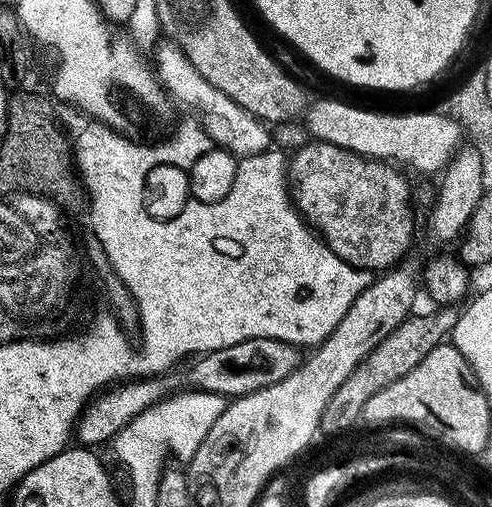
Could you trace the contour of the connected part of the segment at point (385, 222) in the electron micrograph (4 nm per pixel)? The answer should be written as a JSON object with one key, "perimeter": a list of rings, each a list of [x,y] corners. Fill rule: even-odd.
{"perimeter":[[[309,141],[288,160],[287,186],[302,220],[325,238],[342,264],[384,273],[404,260],[413,243],[411,183],[400,174],[404,175],[394,164],[366,159],[339,145]]]}

